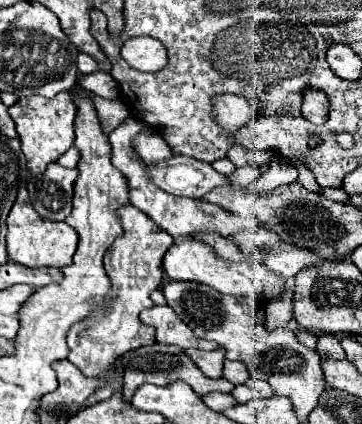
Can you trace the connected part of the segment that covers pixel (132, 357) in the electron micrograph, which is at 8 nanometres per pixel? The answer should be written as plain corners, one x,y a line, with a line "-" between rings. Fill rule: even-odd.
150,344
150,346
140,346
140,350
132,350
132,352
126,352
124,356
120,356
116,362
114,362
114,368
112,372
116,370
122,370
122,382
124,382
124,388
122,388
122,394
124,394
124,402
130,402
134,392
144,384
144,382
150,382
150,384
158,384
158,386
166,386
170,382
176,382
176,380
184,380
188,386
192,386
192,390
198,394
198,396
204,396
204,394
210,394
210,392
232,392
234,384
228,382
226,378
218,378
218,380
212,380
208,376
204,376
198,366
192,362
192,358
188,358
188,354
178,348
178,346
166,346
166,344

